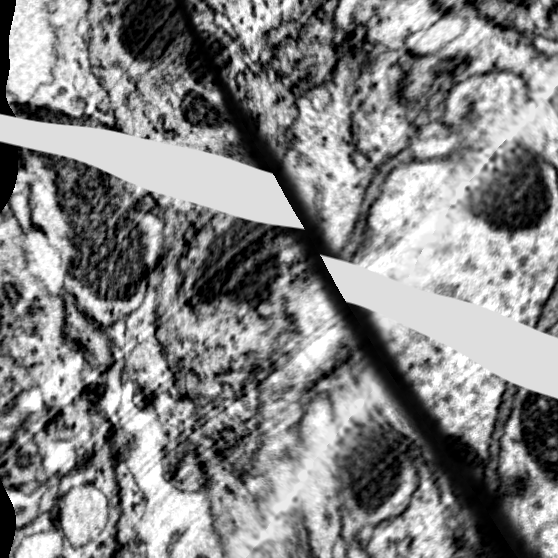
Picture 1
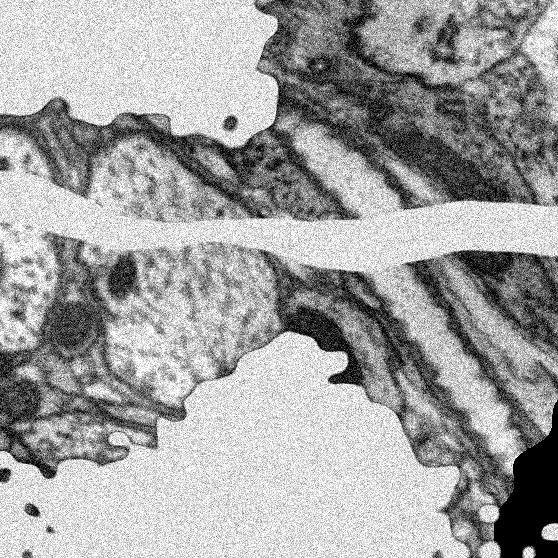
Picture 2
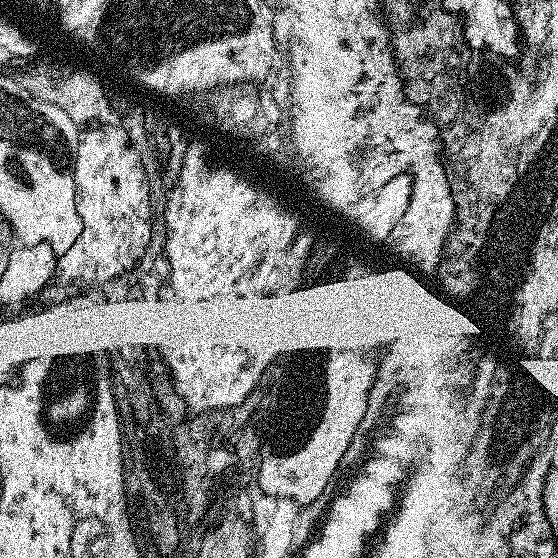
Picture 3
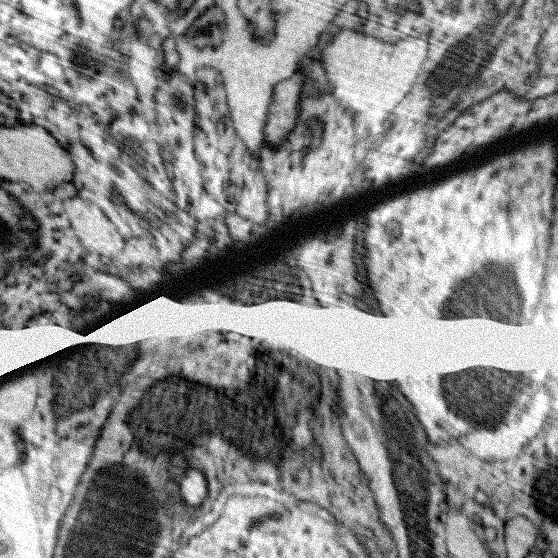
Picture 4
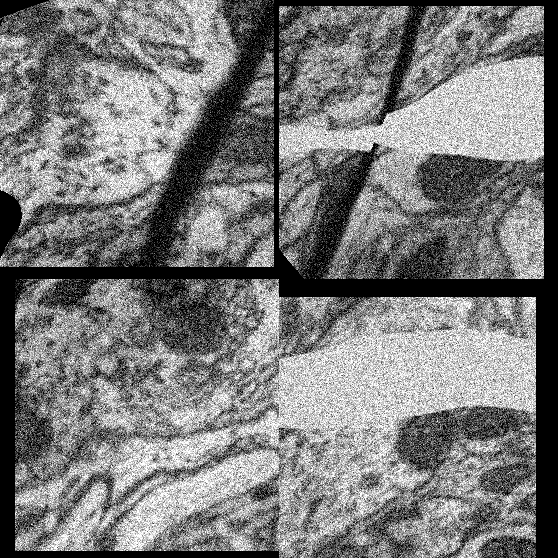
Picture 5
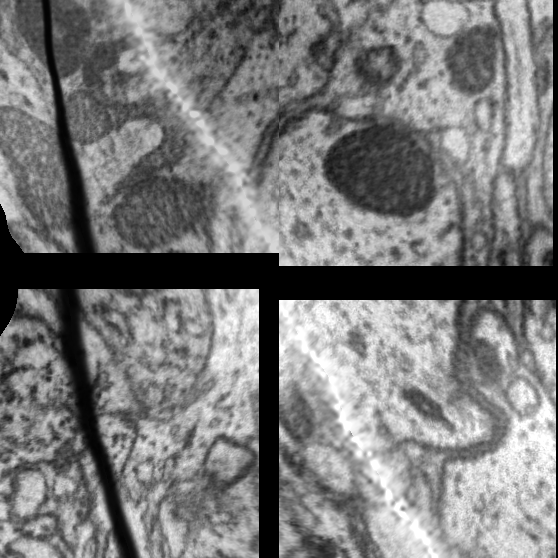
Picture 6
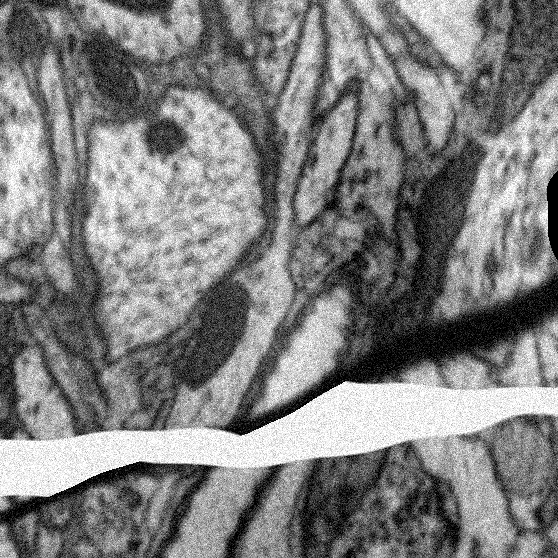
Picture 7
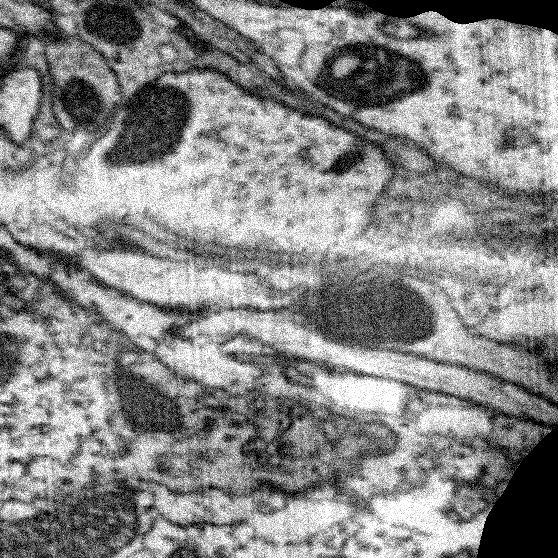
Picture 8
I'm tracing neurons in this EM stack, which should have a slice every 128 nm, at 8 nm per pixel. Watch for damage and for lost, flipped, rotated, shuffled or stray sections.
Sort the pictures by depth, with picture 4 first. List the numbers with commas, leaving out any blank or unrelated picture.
4, 6, 1, 8, 5, 3, 7, 2

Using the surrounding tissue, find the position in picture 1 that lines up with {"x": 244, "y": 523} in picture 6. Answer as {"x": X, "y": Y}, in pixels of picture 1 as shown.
{"x": 401, "y": 525}

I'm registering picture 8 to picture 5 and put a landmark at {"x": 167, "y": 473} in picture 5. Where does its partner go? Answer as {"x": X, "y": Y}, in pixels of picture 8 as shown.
{"x": 77, "y": 291}

